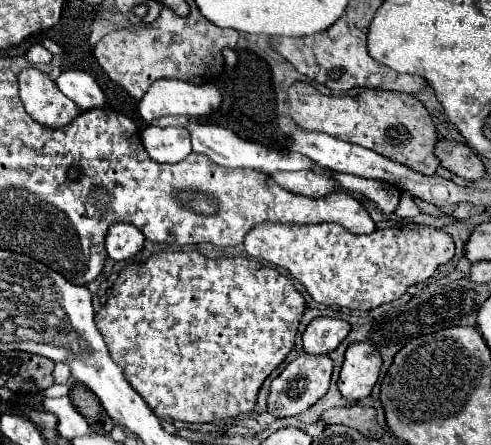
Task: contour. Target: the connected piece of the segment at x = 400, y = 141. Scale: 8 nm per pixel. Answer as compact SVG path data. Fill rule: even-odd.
M297 81L287 89L289 113L297 125L307 131L329 133L337 139L371 149L395 163L401 163L423 175L435 175L439 159L433 155L437 133L435 125L413 95L393 93L383 89L367 89L357 97L329 97L321 95L309 83Z

